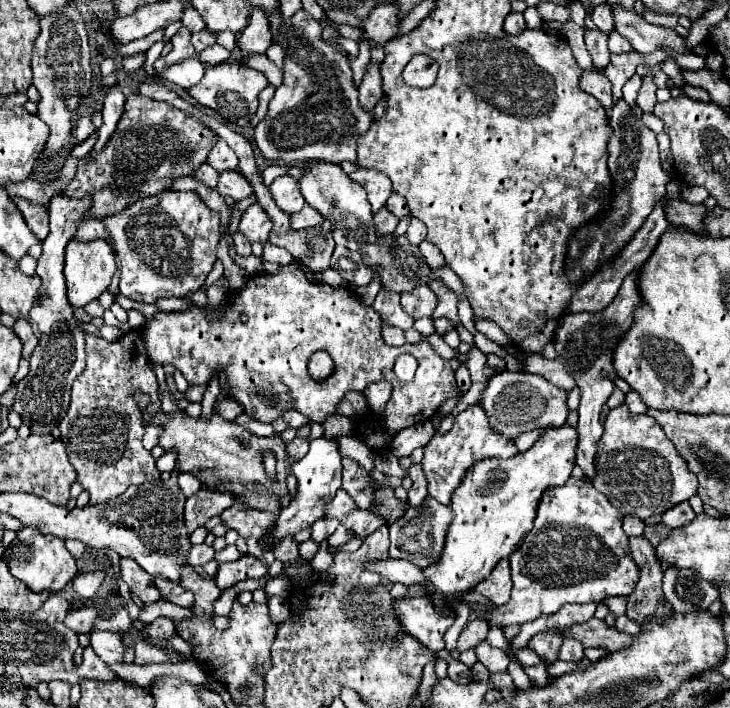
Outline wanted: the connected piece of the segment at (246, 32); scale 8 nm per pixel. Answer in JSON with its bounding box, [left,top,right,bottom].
[239,6,271,58]

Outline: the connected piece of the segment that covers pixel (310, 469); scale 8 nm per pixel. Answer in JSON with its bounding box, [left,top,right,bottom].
[259,436,341,550]

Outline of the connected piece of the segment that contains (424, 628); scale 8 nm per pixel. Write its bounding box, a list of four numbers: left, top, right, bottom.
[395,586,453,652]

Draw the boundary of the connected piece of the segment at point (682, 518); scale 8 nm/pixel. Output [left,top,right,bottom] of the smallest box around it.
[663,502,695,530]

